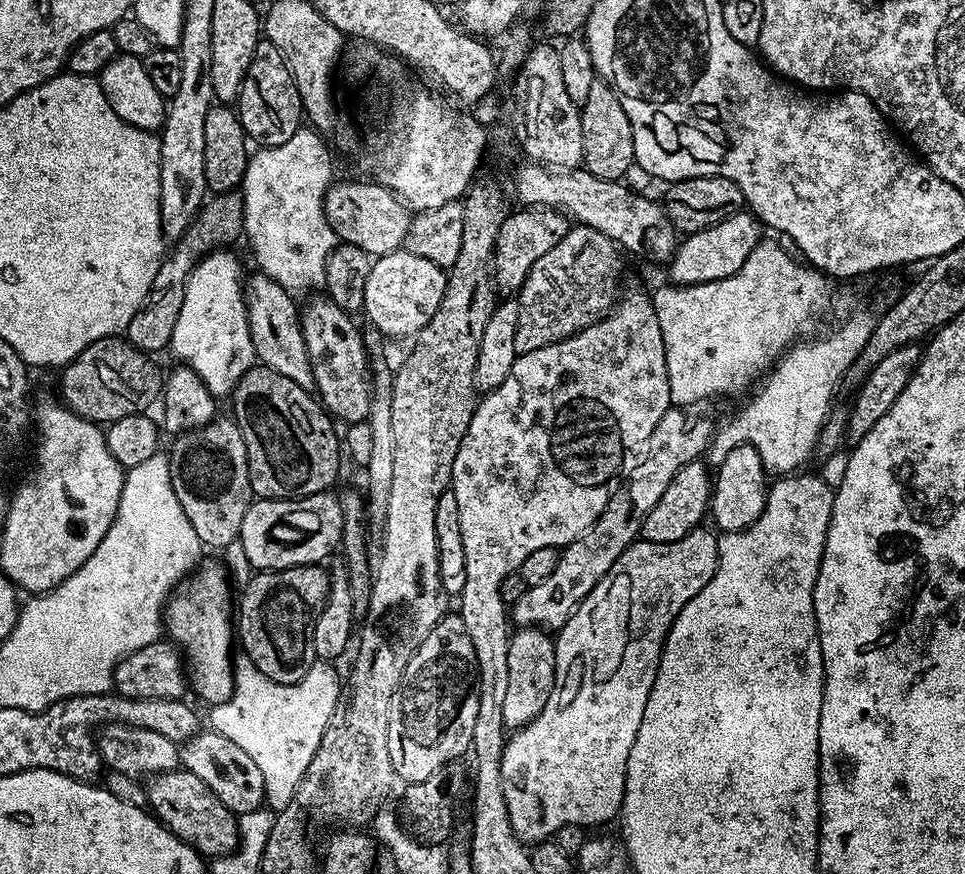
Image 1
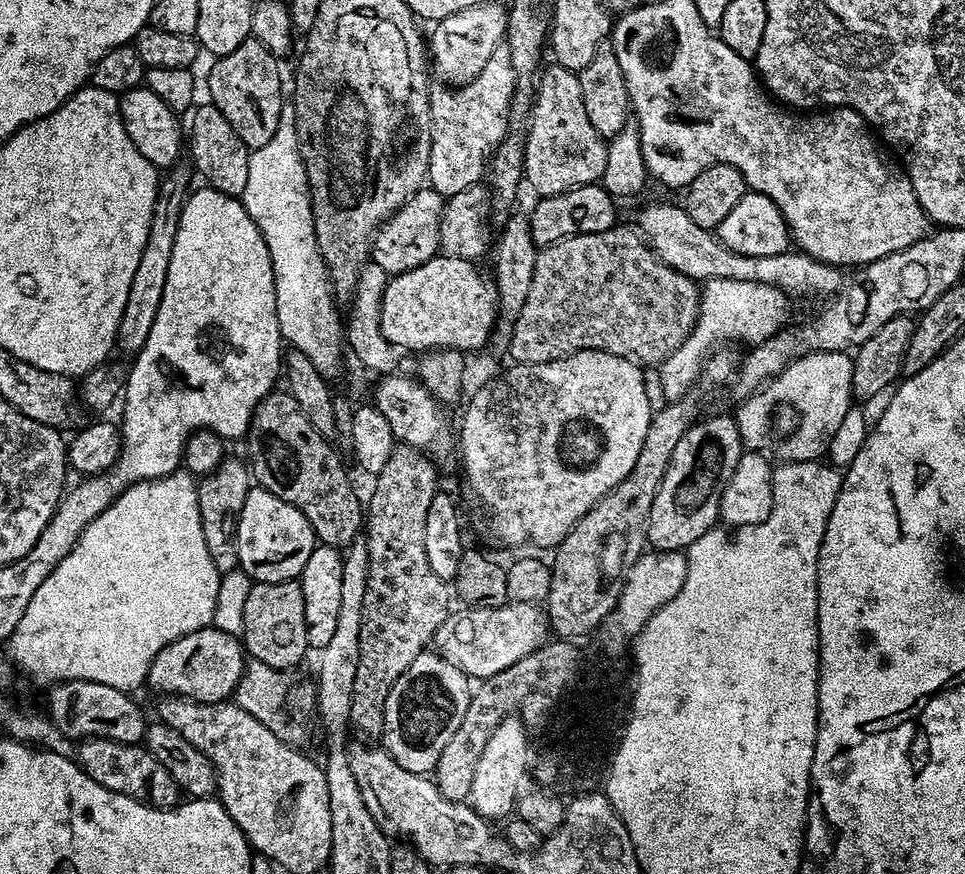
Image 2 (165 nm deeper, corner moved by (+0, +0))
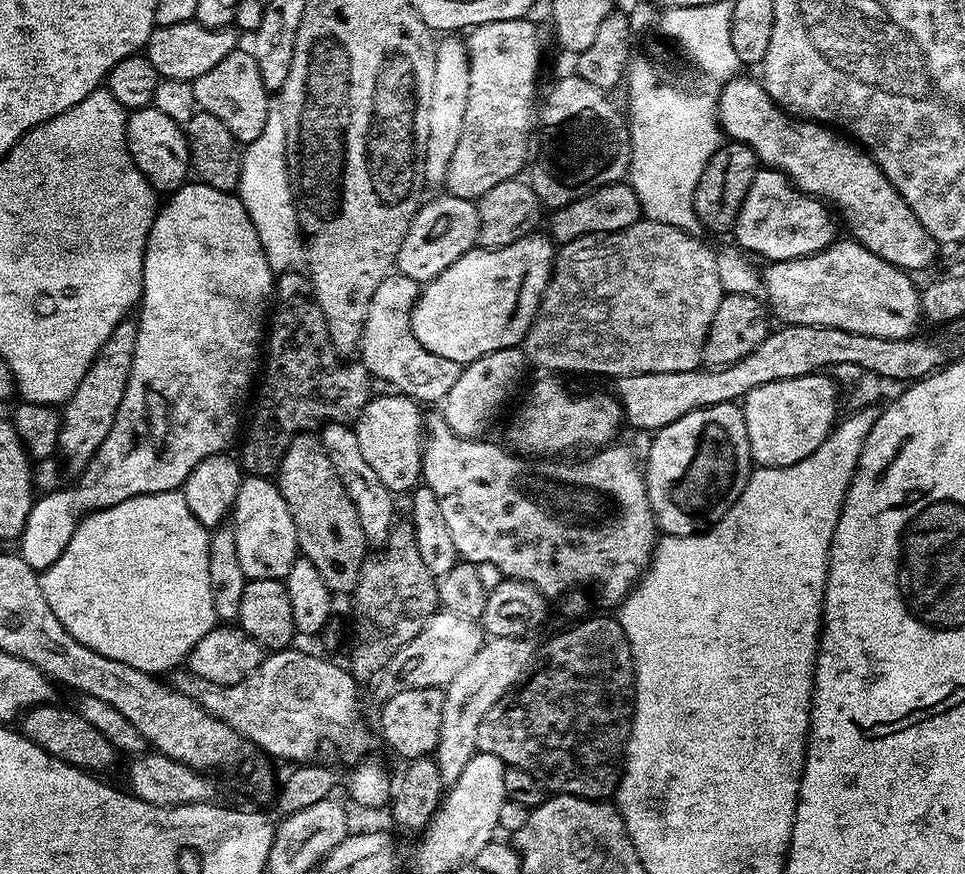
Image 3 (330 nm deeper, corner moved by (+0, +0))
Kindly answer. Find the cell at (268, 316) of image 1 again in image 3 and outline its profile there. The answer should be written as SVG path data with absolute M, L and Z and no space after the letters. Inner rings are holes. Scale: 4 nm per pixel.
M325 424L318 432L320 444L326 450L326 458L330 458L330 466L334 466L334 474L338 474L338 482L346 486L346 494L350 494L350 502L354 502L354 510L358 514L358 522L362 522L364 537L372 546L382 546L388 541L394 525L397 523L394 494L384 485L382 478L366 462L361 448L358 446L358 434L352 424Z

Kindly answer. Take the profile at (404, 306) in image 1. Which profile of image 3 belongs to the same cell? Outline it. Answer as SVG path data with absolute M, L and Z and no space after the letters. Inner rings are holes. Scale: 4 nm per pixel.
M529 234L518 238L510 246L471 248L458 262L446 266L438 278L428 281L420 290L420 297L412 307L412 329L414 338L430 350L430 354L438 354L438 358L446 358L450 362L458 362L465 366L483 355L496 350L506 350L523 345L524 335L536 317L540 308L540 299L548 288L548 280L552 277L552 266L557 249L547 235Z

